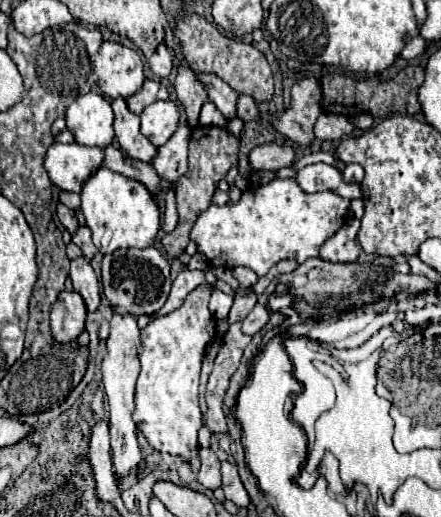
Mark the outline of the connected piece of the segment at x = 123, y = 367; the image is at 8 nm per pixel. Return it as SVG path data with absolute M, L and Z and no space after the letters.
M113 315L111 317L111 333L105 347L105 357L101 363L103 371L103 385L109 399L109 429L111 429L111 455L113 455L113 473L119 479L131 477L139 463L141 463L141 449L137 441L137 427L131 419L133 415L133 395L135 395L135 381L139 375L139 353L141 353L141 339L137 319L131 315Z

